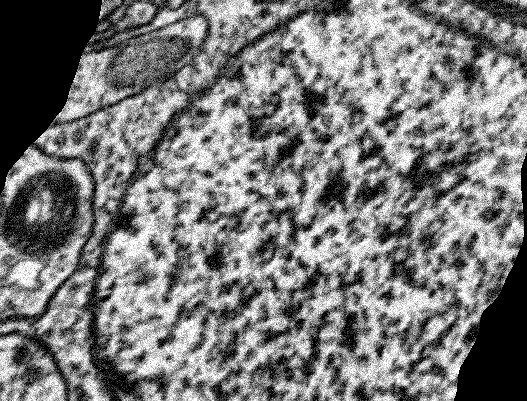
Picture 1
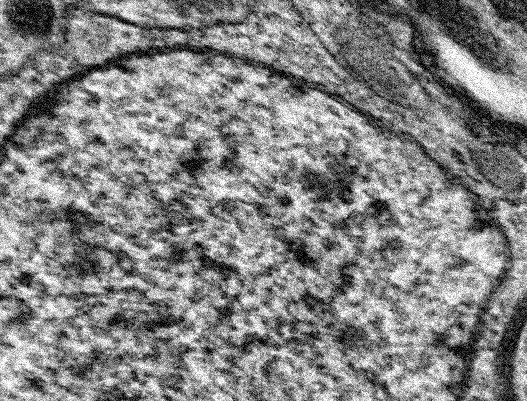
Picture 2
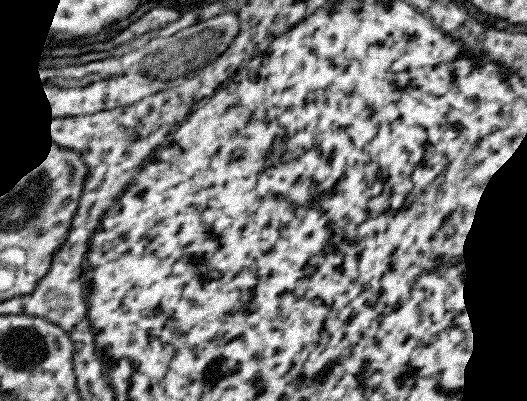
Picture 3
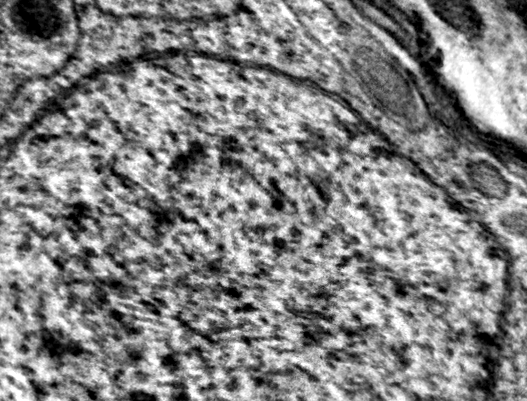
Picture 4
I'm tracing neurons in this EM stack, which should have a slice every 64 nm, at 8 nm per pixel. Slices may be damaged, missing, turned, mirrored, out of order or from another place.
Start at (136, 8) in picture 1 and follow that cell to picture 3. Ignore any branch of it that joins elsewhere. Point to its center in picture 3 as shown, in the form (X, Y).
(157, 18)

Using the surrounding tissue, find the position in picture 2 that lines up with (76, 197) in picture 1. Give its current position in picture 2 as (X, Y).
(223, 10)

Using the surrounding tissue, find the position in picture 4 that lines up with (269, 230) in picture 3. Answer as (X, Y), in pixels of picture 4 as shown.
(246, 210)

